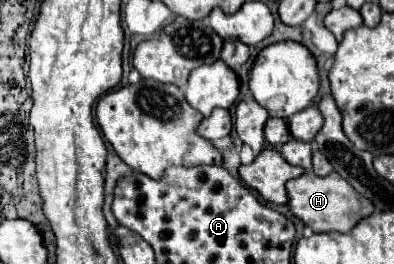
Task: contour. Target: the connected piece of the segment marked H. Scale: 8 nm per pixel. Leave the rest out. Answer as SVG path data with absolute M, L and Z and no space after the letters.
M306 171L302 177L292 179L286 183L288 189L288 207L292 213L302 219L308 227L312 227L316 233L328 233L328 231L340 231L340 233L350 233L356 223L360 223L364 217L372 215L374 205L360 193L356 193L348 181L344 181L336 171L318 177L312 171Z

